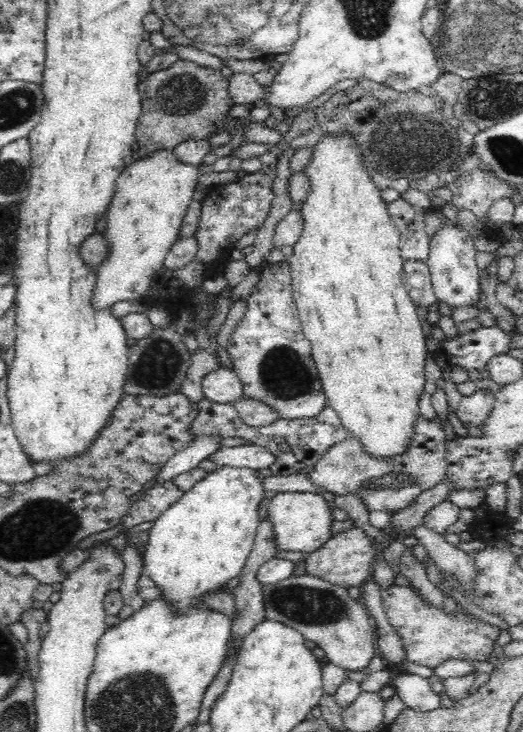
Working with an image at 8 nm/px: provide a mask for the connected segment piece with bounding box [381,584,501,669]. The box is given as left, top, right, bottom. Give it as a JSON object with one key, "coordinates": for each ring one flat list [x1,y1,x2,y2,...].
{"coordinates":[[392,584,382,590,381,595,383,611,402,639,406,660,420,666,432,669,452,659,486,662,496,646,496,639,500,636,500,627,480,622,468,614,456,614,458,618,448,616,428,599,420,598,418,592,412,588,398,588]]}

